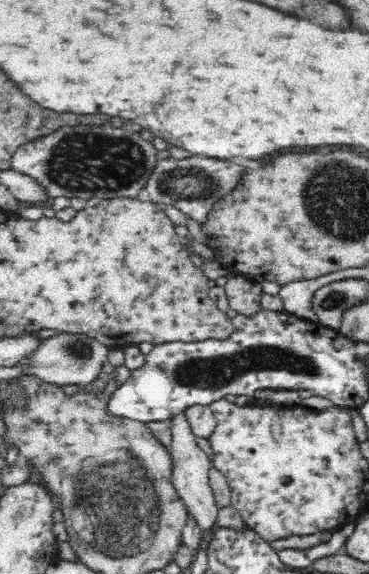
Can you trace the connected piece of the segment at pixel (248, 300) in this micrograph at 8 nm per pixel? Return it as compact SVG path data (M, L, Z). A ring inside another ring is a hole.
M232 273L220 283L232 309L240 313L253 313L261 308L258 306L258 300L263 291L258 283Z

